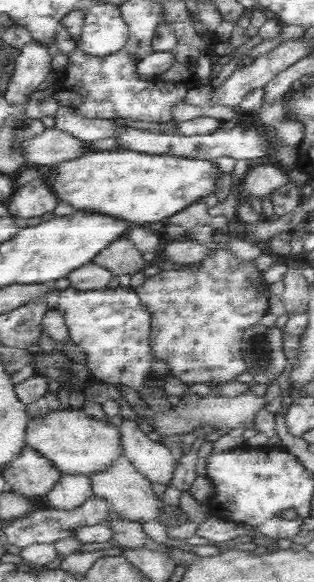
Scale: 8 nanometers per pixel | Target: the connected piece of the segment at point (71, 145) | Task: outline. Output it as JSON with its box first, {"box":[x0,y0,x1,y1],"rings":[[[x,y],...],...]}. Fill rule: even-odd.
{"box":[23,127,89,166],"rings":[[[55,127],[47,128],[41,135],[25,139],[23,154],[30,165],[51,166],[87,155],[89,148],[82,139]]]}

